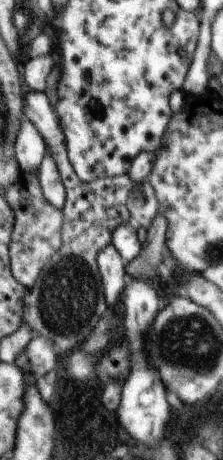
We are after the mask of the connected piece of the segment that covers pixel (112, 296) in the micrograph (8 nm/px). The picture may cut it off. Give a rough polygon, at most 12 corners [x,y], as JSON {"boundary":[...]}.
{"boundary":[[109,244],[95,264],[105,306],[122,304],[124,264]]}

